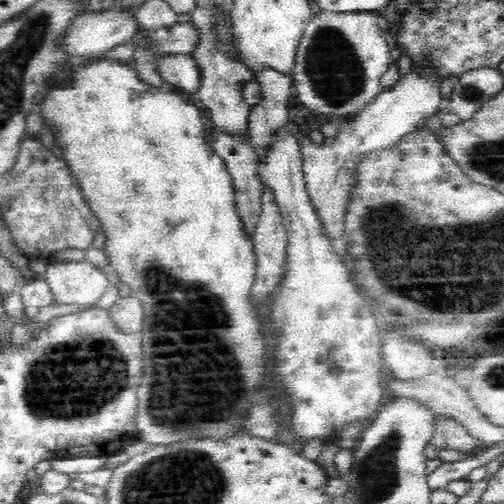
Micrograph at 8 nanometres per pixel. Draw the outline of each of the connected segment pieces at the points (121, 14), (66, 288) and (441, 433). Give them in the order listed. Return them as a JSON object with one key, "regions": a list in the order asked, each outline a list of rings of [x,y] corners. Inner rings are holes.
{"regions":[[[[108,10],[108,12],[88,12],[72,17],[70,25],[59,38],[60,46],[67,50],[68,57],[97,58],[102,52],[126,42],[140,26],[133,19],[132,10]]],[[[55,261],[47,265],[45,275],[54,291],[55,304],[92,307],[113,283],[113,277],[87,261]]],[[[441,416],[439,427],[435,430],[435,438],[431,444],[438,452],[441,450],[471,452],[480,448],[484,449],[482,443],[470,437],[464,427],[446,416]]]]}

